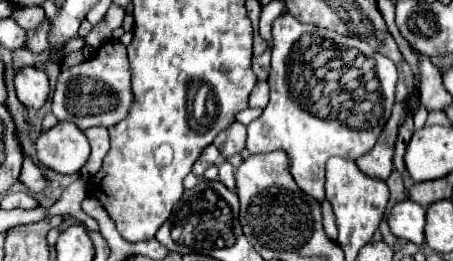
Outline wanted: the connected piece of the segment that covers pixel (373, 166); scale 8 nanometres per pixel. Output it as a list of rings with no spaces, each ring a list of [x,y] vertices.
[[[396,103],[392,109],[392,115],[390,115],[390,121],[382,129],[382,137],[378,137],[378,145],[374,145],[374,149],[370,149],[370,153],[358,157],[356,165],[368,177],[388,179],[388,175],[392,171],[392,155],[394,155],[394,143],[396,143],[398,127],[406,119],[406,113],[408,113],[406,105]]]

